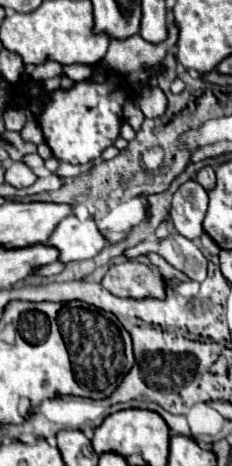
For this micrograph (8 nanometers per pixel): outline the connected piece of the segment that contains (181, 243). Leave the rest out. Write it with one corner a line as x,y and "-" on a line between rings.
169,235
163,241
143,241
127,249
123,255
127,258
136,258
150,252
163,255
173,267
187,273
193,281
203,281
207,277
207,257
203,251
183,235

